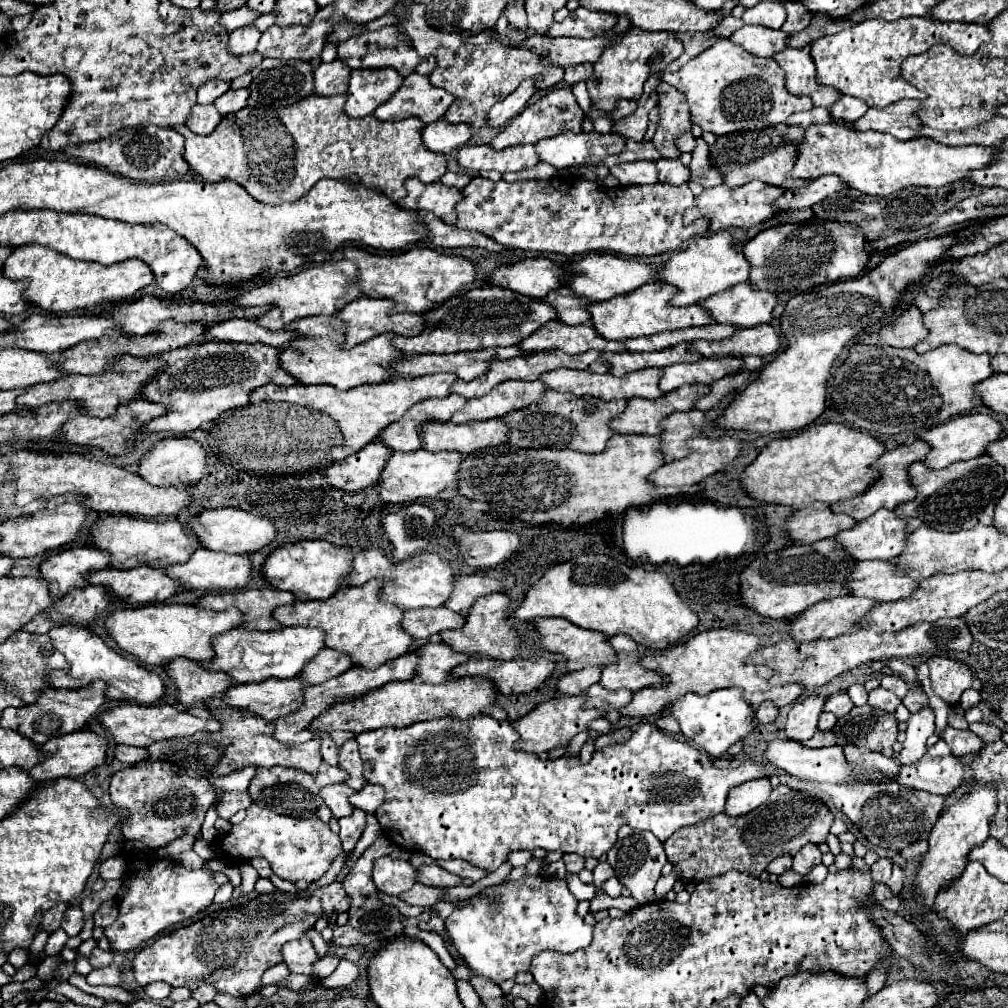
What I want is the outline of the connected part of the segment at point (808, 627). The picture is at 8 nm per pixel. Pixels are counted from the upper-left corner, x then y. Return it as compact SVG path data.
M835 597L823 603L813 605L791 621L791 637L795 641L815 641L829 639L849 631L857 631L861 627L861 619L875 609L877 601L869 597Z

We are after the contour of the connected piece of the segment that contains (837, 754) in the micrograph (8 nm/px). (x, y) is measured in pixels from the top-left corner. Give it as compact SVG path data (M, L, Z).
M773 739L767 743L763 757L773 763L779 769L785 769L791 775L797 777L805 777L805 779L815 779L815 781L827 781L827 783L845 783L853 777L863 779L863 775L855 769L851 769L845 761L843 749L841 747L821 747L821 749L807 749L797 741L789 741L789 739Z

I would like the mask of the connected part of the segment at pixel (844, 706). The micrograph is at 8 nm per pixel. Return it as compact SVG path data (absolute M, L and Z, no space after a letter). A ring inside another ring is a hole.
M843 691L843 693L835 693L835 695L831 695L829 701L825 703L825 711L835 713L837 717L847 715L851 709L853 709L853 703L851 703L851 699L847 697L845 691Z

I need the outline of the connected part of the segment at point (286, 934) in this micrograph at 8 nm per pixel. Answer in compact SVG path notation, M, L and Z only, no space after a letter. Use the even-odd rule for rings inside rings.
M331 883L301 899L295 899L291 893L275 891L243 905L223 907L221 917L203 917L143 947L133 959L135 981L141 987L153 981L165 981L173 987L187 987L191 991L203 983L219 983L219 991L247 997L261 987L261 975L269 967L281 963L283 943L299 939L301 933L311 929L319 917L347 909L349 897L345 897L341 883Z

